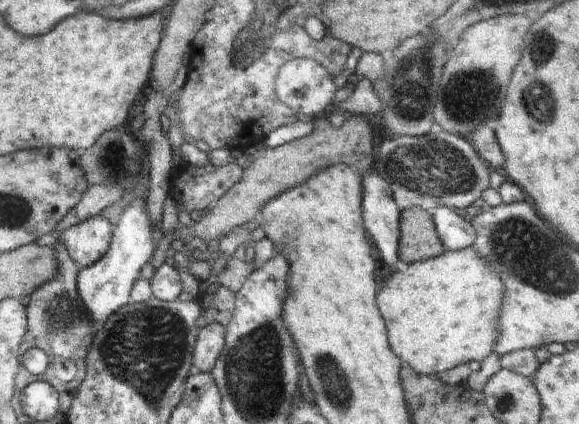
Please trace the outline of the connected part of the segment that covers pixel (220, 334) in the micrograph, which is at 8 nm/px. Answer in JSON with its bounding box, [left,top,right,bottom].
[190,322,225,375]

